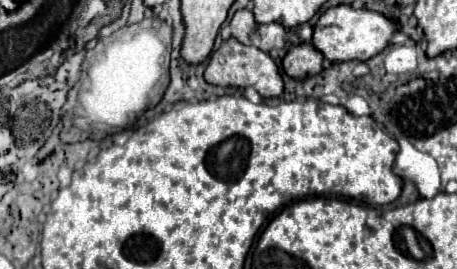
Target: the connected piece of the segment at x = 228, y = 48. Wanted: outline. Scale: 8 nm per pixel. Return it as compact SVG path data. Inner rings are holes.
M236 38L226 40L212 56L210 62L206 66L204 72L206 82L210 84L218 84L218 86L238 86L238 88L246 88L252 86L256 88L264 98L274 98L280 96L284 92L284 82L282 76L278 72L276 62L270 58L268 52L262 52L256 46L244 46L240 44Z

